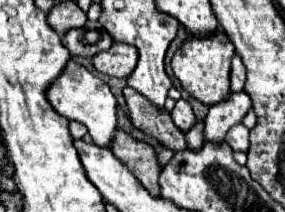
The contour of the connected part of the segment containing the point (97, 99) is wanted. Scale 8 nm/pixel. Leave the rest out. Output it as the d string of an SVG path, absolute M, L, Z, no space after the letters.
M71 59L69 65L65 65L63 73L55 81L51 81L51 85L47 87L47 101L59 115L67 117L69 121L83 123L89 135L93 137L93 143L97 143L99 147L105 147L107 143L111 143L117 129L117 101L109 91L107 83L95 77L77 61Z

